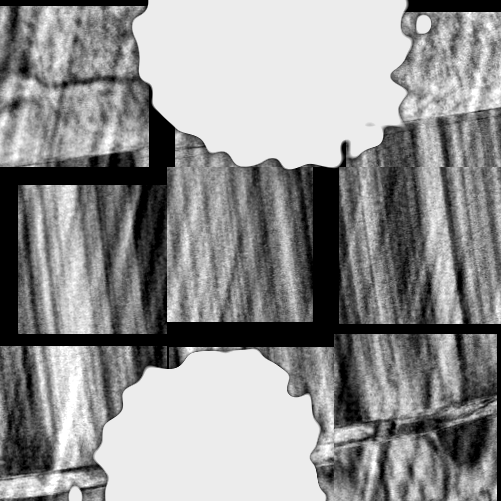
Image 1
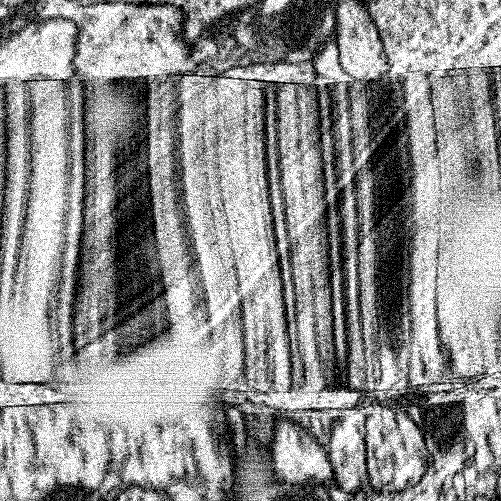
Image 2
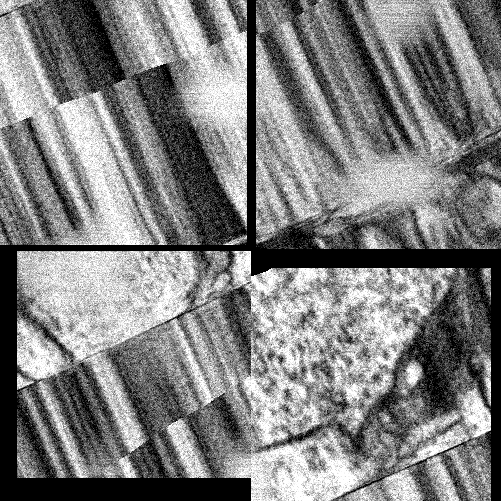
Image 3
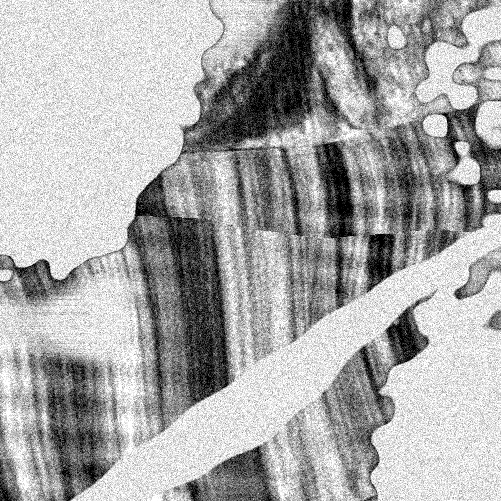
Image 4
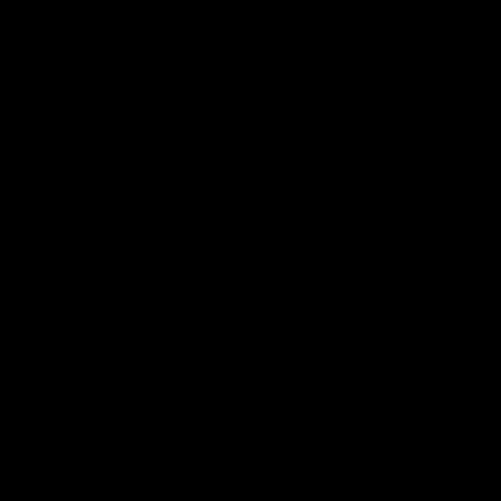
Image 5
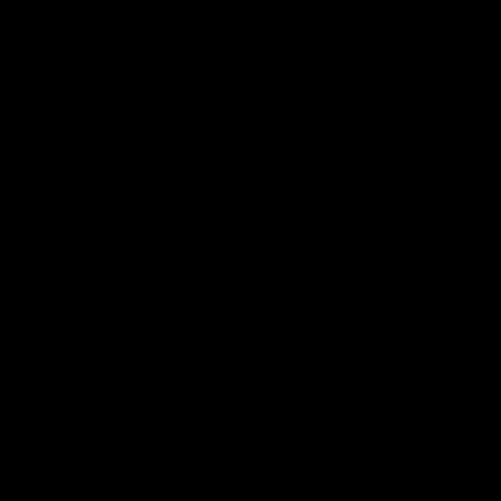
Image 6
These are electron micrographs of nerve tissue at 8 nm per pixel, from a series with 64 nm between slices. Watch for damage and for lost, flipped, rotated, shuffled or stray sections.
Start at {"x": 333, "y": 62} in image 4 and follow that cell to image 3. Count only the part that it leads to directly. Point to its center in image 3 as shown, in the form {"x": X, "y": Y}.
{"x": 38, "y": 357}

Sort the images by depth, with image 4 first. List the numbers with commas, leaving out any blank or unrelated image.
4, 1, 2, 3

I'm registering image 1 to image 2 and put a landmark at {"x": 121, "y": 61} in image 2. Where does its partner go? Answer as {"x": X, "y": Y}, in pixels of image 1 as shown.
{"x": 102, "y": 137}

